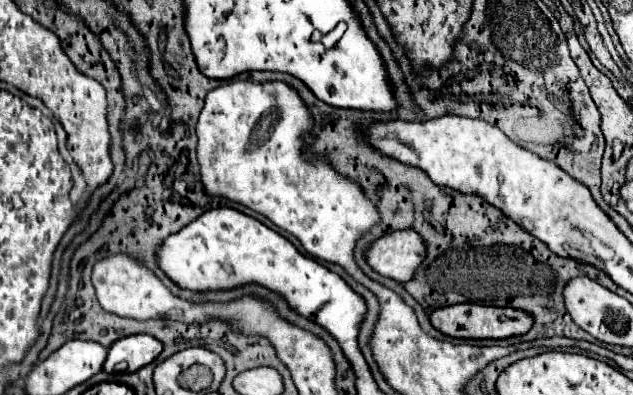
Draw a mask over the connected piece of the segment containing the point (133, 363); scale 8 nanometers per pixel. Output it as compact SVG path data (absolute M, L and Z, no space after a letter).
M135 334L123 340L117 340L107 354L107 364L103 366L105 372L113 372L119 362L127 362L127 372L137 372L139 368L151 364L163 352L163 342L155 336Z

